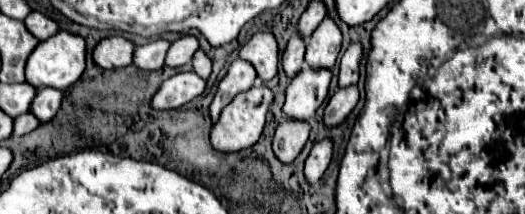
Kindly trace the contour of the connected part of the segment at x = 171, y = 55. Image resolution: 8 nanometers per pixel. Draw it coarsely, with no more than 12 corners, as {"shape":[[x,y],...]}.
{"shape":[[191,35],[171,43],[165,57],[167,67],[181,67],[199,49]]}

